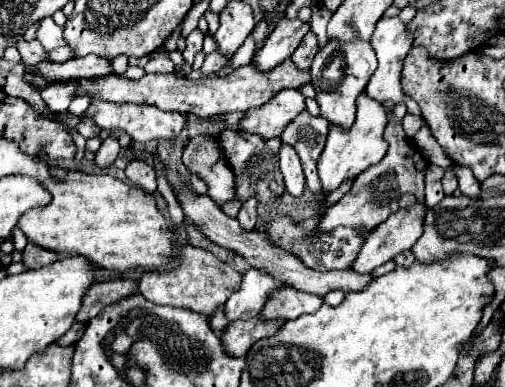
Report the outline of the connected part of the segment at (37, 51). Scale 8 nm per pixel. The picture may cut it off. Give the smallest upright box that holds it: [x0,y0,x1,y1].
[16,39,48,65]

